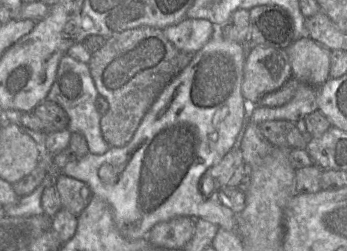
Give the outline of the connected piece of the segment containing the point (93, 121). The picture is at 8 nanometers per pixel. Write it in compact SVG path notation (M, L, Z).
M66 54L59 62L55 81L46 99L57 103L66 111L70 120L67 129L71 134L80 133L86 138L90 153L103 155L111 146L102 136L100 125L102 115L96 108L98 96L99 93L92 78L89 65Z

